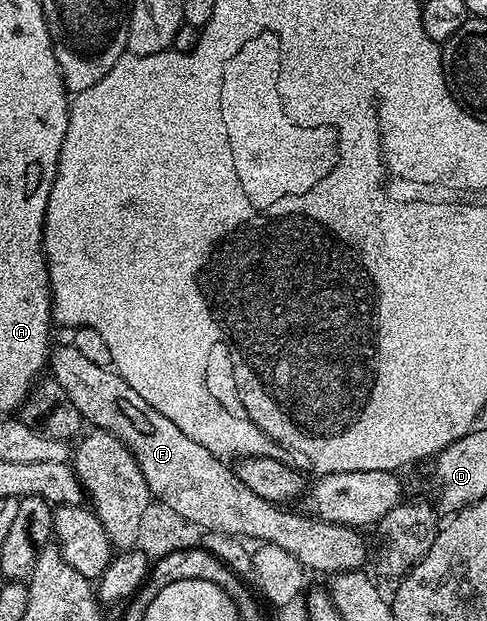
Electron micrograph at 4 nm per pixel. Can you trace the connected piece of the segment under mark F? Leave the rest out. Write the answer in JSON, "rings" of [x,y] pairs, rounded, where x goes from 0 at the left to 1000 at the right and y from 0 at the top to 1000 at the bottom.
{"rings":[[[131,554],[101,568],[99,596],[103,605],[133,625],[166,675],[251,709],[283,741],[306,794],[376,836],[390,837],[417,855],[468,858],[509,870],[528,866],[524,871],[534,876],[571,876],[632,921],[651,918],[657,924],[684,928],[715,918],[739,918],[747,911],[743,908],[756,899],[756,873],[733,849],[663,841],[659,834],[620,824],[606,828],[591,821],[600,818],[538,805],[505,786],[474,749],[359,688],[232,594],[187,585],[146,554]]]}

